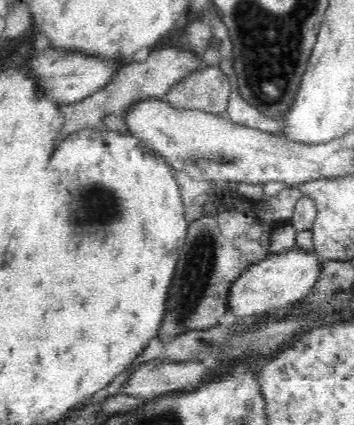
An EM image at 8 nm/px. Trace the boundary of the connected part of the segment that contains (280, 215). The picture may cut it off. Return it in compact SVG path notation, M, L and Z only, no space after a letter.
M286 186L276 197L268 199L266 211L246 201L236 205L232 211L220 209L218 217L204 217L187 226L187 236L179 251L179 261L165 303L165 313L159 335L164 343L174 335L190 330L208 330L217 326L234 324L239 319L230 315L226 299L234 281L250 267L269 256L268 237L270 231L278 229L280 223L291 221L298 200L304 196L298 186Z

